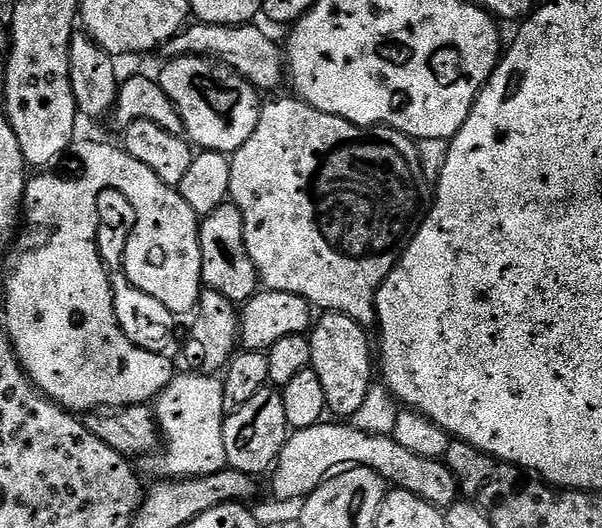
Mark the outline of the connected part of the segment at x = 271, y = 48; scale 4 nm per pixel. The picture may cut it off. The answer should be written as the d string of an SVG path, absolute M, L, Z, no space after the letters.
M192 23L184 27L178 36L168 40L165 51L168 57L202 56L214 60L243 76L260 93L266 94L285 84L285 52L258 28L258 23L249 24L205 24Z

